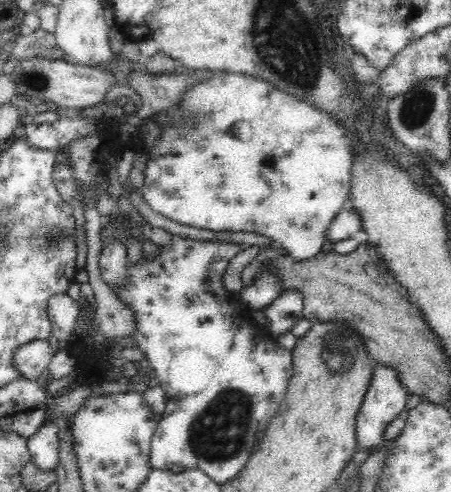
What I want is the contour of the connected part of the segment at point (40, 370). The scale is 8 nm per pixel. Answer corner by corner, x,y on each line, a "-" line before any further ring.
30,340
15,351
14,360
24,379
43,380
46,366
64,345
52,346
48,340

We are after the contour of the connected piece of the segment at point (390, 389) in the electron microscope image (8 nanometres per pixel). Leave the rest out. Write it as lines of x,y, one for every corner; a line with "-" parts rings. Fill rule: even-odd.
374,362
370,384
368,384
362,406
357,414
356,438
359,449
372,448
372,446
380,444
388,424
402,412
406,411
404,408
406,396
408,396
408,392
405,389
405,385
399,380
397,372
390,368
389,365

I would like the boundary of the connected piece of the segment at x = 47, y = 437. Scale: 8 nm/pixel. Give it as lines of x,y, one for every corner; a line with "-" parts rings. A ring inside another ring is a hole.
46,420
38,432
27,439
30,460
38,469
56,472
59,465
59,435
56,425

